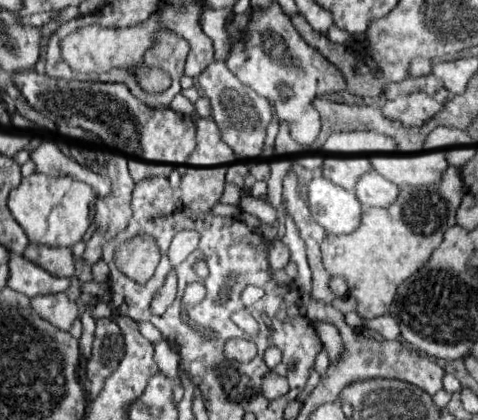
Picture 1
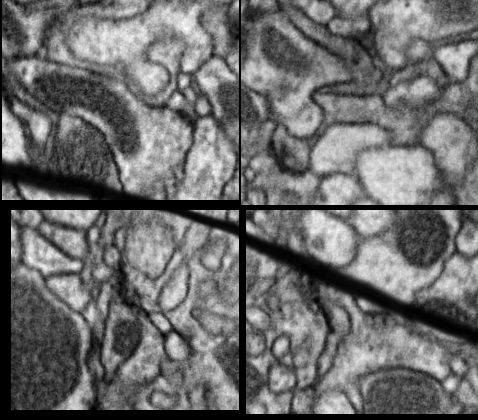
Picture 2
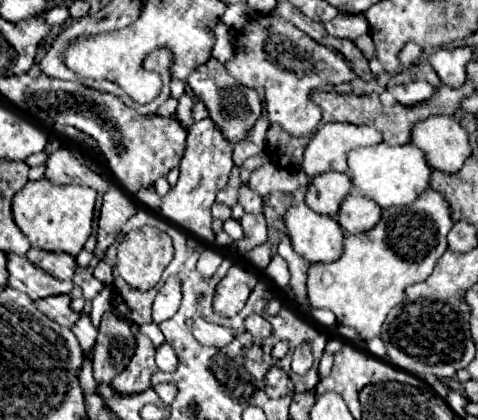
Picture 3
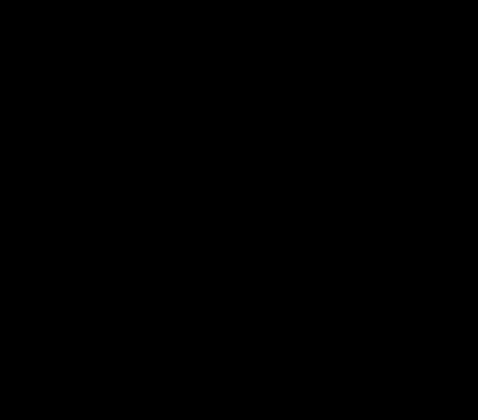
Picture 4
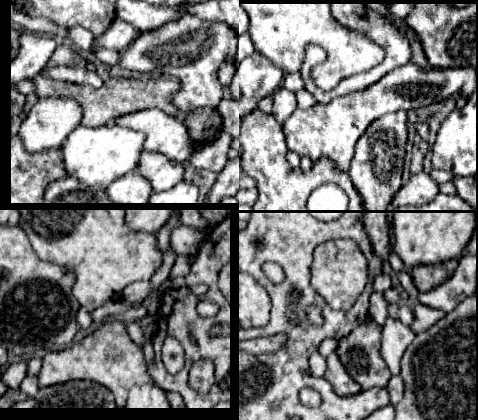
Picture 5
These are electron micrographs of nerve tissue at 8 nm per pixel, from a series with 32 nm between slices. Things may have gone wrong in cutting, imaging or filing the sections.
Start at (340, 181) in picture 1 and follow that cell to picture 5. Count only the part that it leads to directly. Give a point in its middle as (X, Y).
(163, 173)

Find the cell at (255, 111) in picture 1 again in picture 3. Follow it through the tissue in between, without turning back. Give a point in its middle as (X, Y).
(236, 109)

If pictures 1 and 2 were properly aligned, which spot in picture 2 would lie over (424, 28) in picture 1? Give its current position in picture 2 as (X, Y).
(426, 11)

